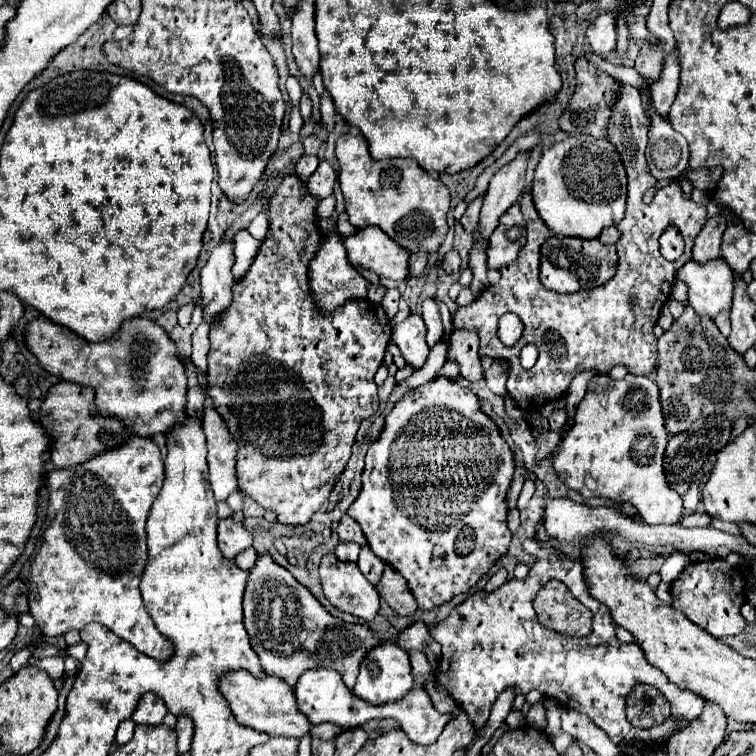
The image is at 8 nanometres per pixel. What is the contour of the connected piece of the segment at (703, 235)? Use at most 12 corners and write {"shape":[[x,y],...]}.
{"shape":[[722,214],[708,218],[696,238],[692,258],[720,256],[726,230]]}

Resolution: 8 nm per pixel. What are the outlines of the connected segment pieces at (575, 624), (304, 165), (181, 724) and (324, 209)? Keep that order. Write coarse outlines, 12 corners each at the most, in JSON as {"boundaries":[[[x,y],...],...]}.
{"boundaries":[[[550,580],[536,596],[538,620],[560,634],[587,636],[592,612]],[[303,154],[296,164],[297,176],[307,183],[318,167],[315,154]],[[178,716],[178,752],[190,752],[194,724],[188,716]],[[334,196],[322,198],[316,208],[320,218],[330,218],[336,208]]]}

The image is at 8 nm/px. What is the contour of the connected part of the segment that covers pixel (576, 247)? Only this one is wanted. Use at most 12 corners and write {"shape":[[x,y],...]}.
{"shape":[[552,236],[540,280],[552,292],[598,288],[616,274],[616,246]]}

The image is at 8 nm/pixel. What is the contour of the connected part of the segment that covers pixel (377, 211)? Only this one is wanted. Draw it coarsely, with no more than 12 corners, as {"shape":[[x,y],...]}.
{"shape":[[362,134],[336,144],[356,228],[436,252],[450,192],[408,158],[372,160]]}

